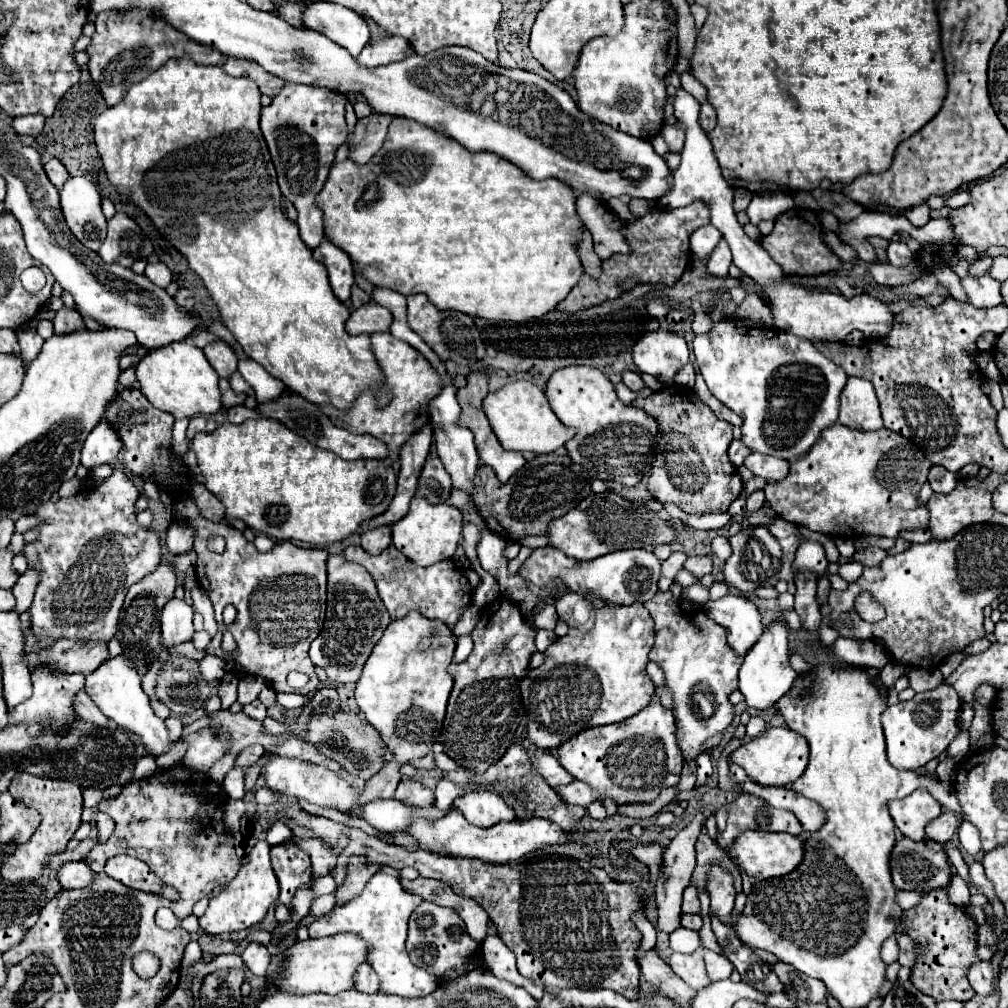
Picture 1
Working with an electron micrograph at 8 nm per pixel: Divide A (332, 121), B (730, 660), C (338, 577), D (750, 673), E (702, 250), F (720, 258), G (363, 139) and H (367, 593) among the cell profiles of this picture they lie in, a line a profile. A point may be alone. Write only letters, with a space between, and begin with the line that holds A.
A
B
C H
D
E
F
G

